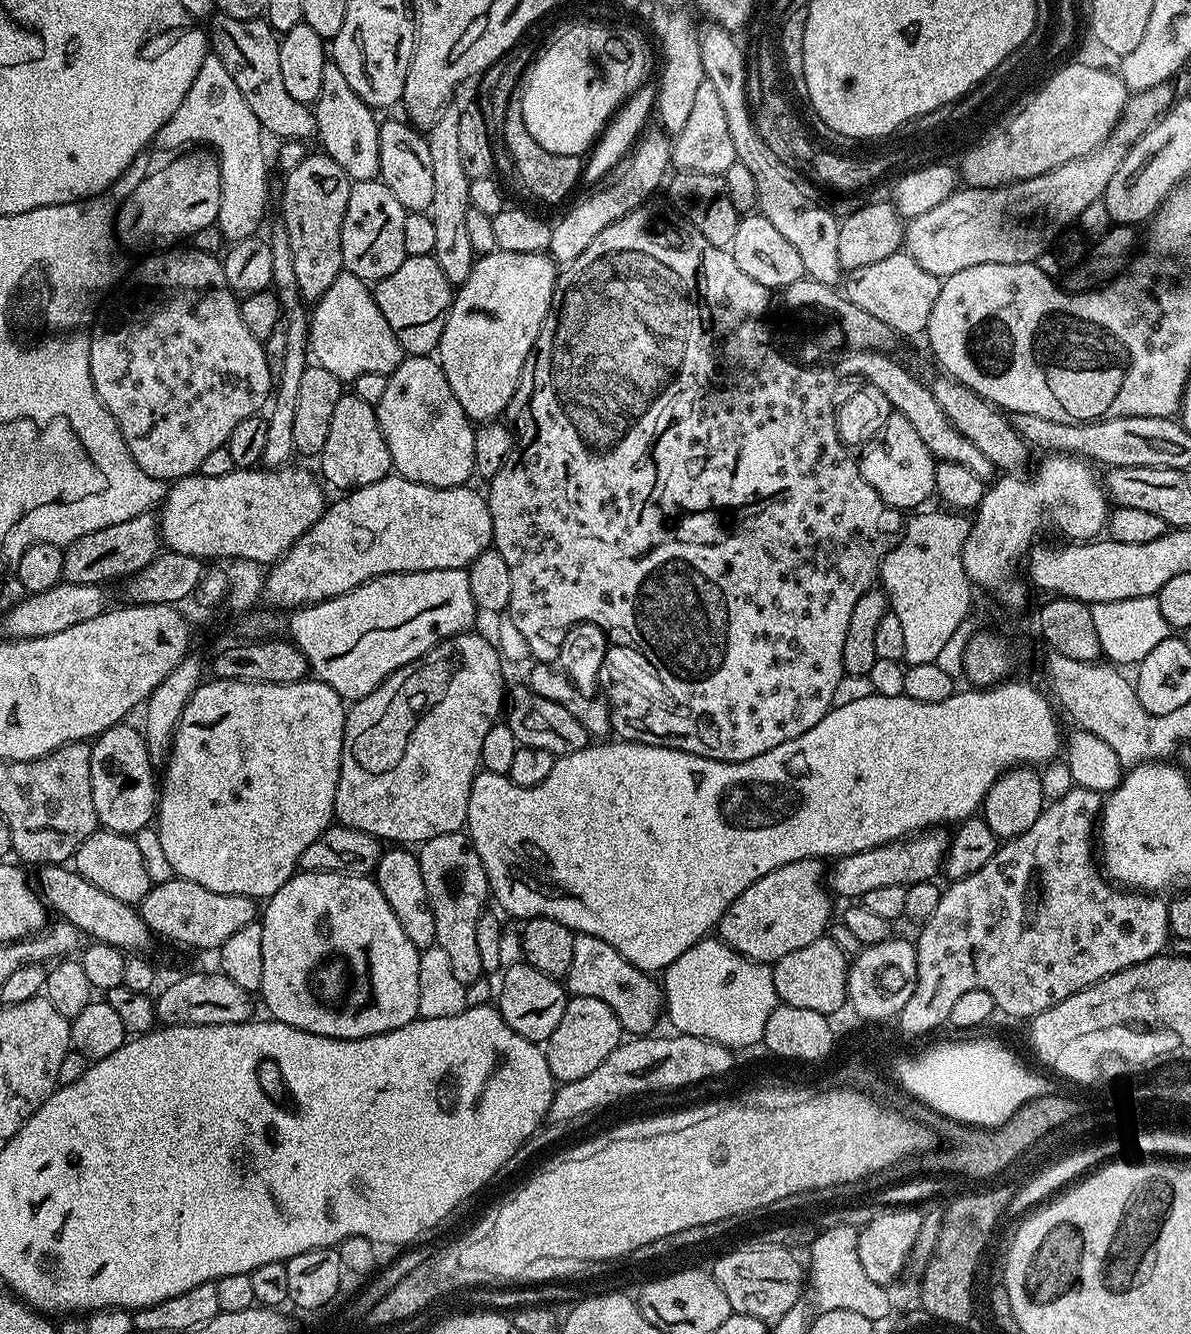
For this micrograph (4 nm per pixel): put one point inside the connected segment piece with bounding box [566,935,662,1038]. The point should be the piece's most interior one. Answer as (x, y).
(597, 971)

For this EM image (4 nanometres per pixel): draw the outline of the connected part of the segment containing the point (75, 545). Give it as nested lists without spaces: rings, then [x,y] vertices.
[[[151,511],[138,512],[134,518],[126,518],[126,522],[118,522],[118,526],[106,526],[102,530],[94,530],[90,534],[82,534],[74,542],[64,548],[62,570],[64,580],[69,584],[102,584],[111,585],[111,580],[123,581],[125,578],[140,572],[150,561],[155,560],[162,551],[160,525]]]

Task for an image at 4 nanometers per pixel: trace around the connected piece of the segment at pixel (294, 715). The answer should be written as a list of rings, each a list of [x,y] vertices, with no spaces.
[[[215,678],[202,683],[190,698],[177,724],[170,755],[166,760],[168,769],[165,770],[164,776],[162,772],[162,787],[158,792],[158,807],[154,817],[155,827],[160,833],[162,850],[166,853],[173,873],[181,880],[198,882],[198,886],[206,886],[206,890],[214,890],[217,894],[238,894],[253,898],[274,895],[291,876],[296,875],[306,846],[310,846],[314,838],[321,836],[334,820],[334,798],[340,777],[345,715],[346,704],[342,697],[329,684],[315,678],[305,678],[293,684],[263,684],[257,680],[246,682]]]

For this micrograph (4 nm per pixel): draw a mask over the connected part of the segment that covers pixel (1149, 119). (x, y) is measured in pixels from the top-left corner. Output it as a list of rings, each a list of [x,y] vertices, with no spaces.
[[[1171,83],[1150,86],[1148,90],[1133,92],[1122,110],[1120,120],[1108,135],[1108,141],[1077,160],[1066,162],[1061,168],[1038,174],[1029,180],[1006,184],[1002,188],[961,187],[946,202],[938,202],[934,210],[918,214],[907,221],[903,247],[908,255],[930,274],[938,277],[958,274],[970,266],[990,262],[999,264],[1030,264],[1049,251],[1050,245],[1071,222],[1079,221],[1082,210],[1090,202],[1103,197],[1114,170],[1122,166],[1122,158],[1172,107]]]

